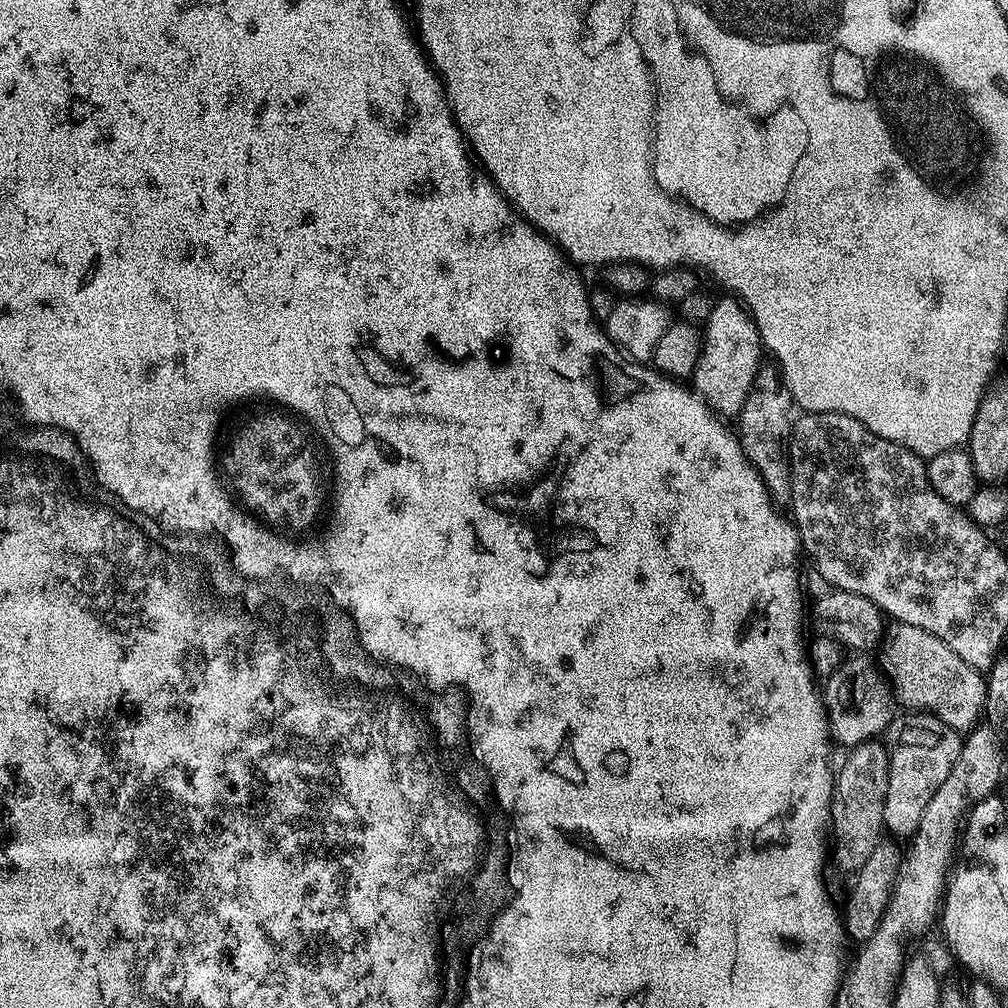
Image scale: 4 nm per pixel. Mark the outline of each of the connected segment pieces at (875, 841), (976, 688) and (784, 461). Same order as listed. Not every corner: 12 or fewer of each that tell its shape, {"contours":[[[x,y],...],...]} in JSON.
{"contours":[[[857,744],[834,776],[830,856],[856,874],[882,843],[890,752]],[[896,624],[878,667],[895,703],[957,730],[981,723],[981,669]],[[761,367],[738,439],[772,503],[792,502],[791,394]]]}

